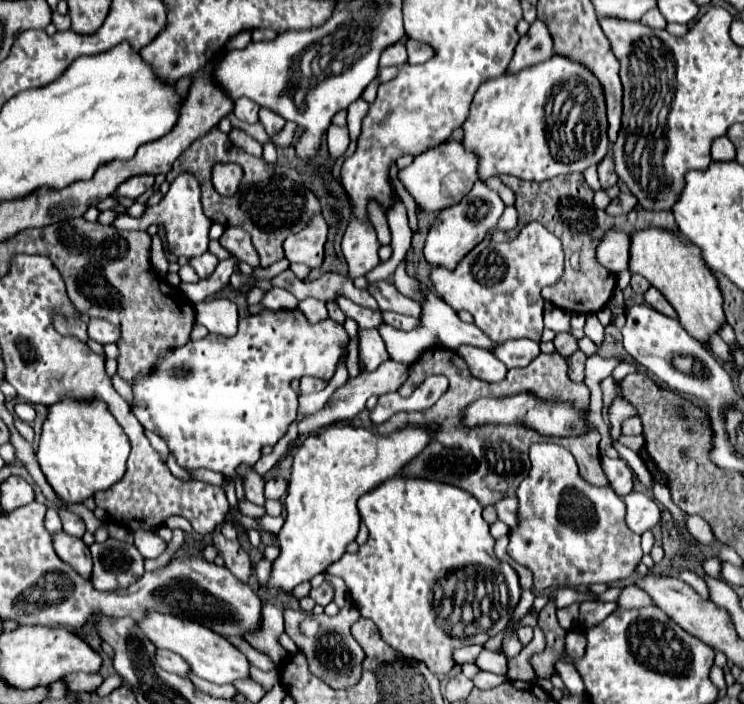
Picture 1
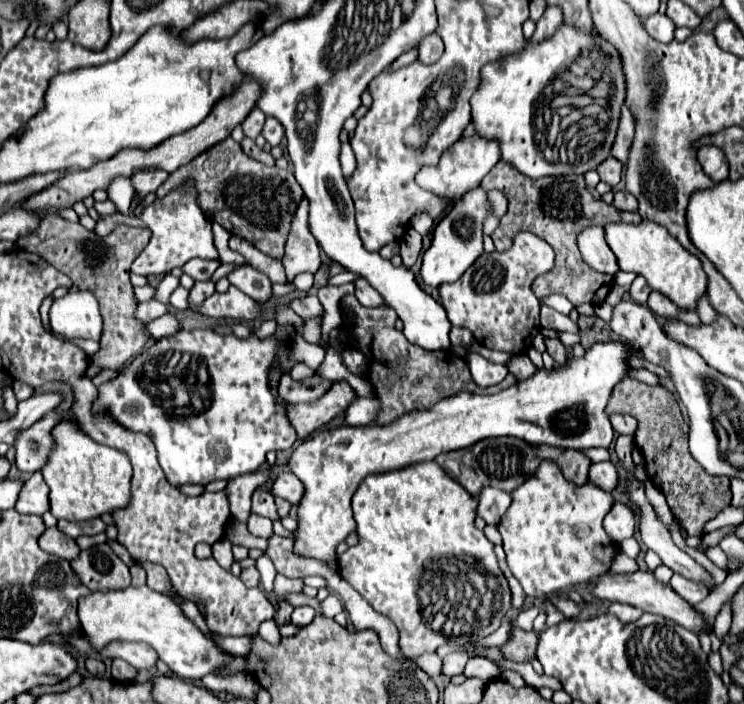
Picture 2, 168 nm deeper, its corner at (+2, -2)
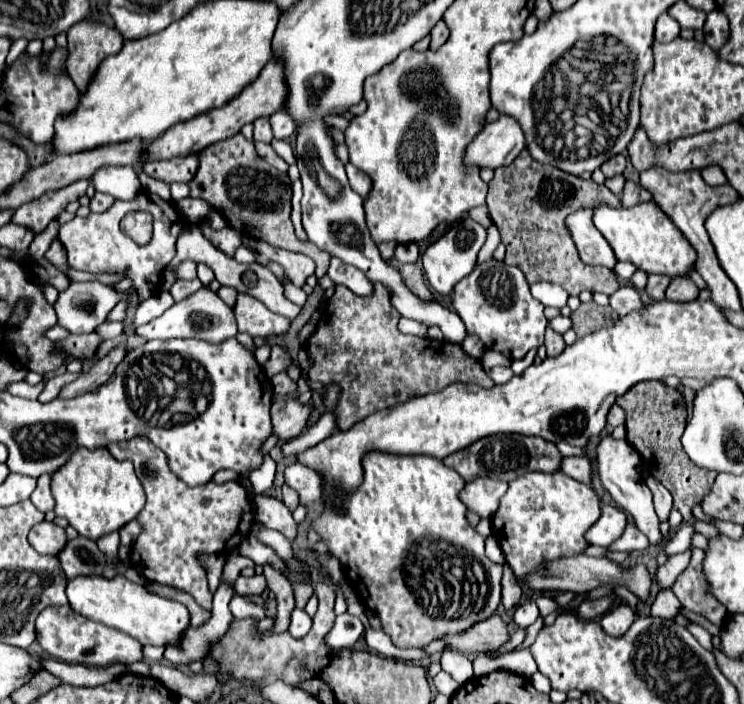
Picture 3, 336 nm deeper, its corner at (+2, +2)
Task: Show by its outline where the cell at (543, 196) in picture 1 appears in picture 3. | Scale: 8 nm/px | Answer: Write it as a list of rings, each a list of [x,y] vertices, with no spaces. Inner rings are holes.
[[[522,150],[512,164],[494,170],[494,178],[488,184],[486,204],[492,222],[500,230],[502,244],[506,246],[504,262],[522,268],[530,284],[542,280],[552,282],[562,286],[570,296],[578,296],[582,290],[604,292],[612,296],[620,288],[612,270],[588,266],[580,260],[564,222],[566,216],[578,208],[596,208],[600,204],[620,208],[620,198],[614,196],[606,186],[562,172],[550,164],[538,164],[528,156],[526,150]]]

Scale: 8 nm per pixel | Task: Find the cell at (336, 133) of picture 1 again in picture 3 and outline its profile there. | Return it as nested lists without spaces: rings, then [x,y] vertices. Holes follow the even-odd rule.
[[[346,164],[346,174],[348,174],[348,180],[350,180],[350,186],[354,188],[354,192],[358,192],[360,196],[366,198],[366,192],[370,190],[370,178],[358,170],[354,164]]]

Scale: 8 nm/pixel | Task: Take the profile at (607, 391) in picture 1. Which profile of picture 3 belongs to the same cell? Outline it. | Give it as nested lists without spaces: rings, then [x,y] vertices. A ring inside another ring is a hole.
[[[644,380],[618,396],[616,404],[626,412],[626,440],[640,452],[652,476],[668,488],[674,498],[674,508],[682,514],[682,518],[692,522],[692,508],[702,504],[702,498],[710,492],[716,472],[698,468],[682,450],[680,436],[686,428],[686,406],[682,394],[658,380]]]

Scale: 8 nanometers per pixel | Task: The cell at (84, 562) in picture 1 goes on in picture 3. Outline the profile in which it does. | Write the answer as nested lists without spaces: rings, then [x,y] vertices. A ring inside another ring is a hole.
[[[46,520],[30,530],[28,540],[40,554],[60,554],[68,542],[64,528]]]

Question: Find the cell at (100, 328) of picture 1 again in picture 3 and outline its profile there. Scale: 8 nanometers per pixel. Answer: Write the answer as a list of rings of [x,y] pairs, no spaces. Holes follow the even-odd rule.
[[[72,282],[60,292],[54,310],[58,326],[72,334],[90,334],[104,320],[106,314],[120,302],[120,294],[100,282]]]

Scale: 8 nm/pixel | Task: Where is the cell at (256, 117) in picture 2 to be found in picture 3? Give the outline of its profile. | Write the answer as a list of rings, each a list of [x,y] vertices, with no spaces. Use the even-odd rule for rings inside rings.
[[[258,118],[252,124],[254,124],[254,140],[262,140],[262,142],[270,142],[272,140],[270,122],[266,118]]]

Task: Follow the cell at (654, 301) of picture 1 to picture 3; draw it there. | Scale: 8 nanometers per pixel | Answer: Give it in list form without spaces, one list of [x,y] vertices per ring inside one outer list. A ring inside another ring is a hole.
[[[672,278],[666,288],[666,300],[670,302],[692,302],[698,298],[698,288],[688,278]]]

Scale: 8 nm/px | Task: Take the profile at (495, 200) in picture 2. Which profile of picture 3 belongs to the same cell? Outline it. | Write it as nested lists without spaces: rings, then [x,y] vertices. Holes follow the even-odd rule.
[[[478,206],[478,208],[472,208],[470,212],[468,212],[468,216],[472,218],[472,220],[476,220],[478,224],[482,224],[484,228],[488,228],[492,222],[490,222],[490,214],[488,214],[488,206]]]

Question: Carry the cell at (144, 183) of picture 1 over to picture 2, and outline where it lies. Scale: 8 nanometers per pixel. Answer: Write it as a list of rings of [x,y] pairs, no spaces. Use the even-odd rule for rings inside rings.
[[[142,170],[142,172],[136,172],[132,176],[132,184],[138,192],[138,202],[142,202],[148,194],[156,192],[160,184],[166,182],[166,176],[170,176],[168,172],[162,172],[162,170]]]

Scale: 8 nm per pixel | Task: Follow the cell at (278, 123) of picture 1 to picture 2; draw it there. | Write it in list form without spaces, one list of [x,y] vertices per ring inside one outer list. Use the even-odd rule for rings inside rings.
[[[266,118],[262,136],[266,138],[266,142],[270,146],[278,146],[282,142],[282,138],[284,138],[284,128],[282,128],[282,124],[276,118]]]

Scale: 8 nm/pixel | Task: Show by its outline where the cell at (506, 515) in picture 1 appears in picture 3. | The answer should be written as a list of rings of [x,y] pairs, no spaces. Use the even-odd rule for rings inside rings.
[[[476,478],[464,486],[464,492],[460,492],[460,500],[466,504],[468,510],[476,512],[480,518],[490,518],[498,510],[500,498],[506,488],[506,482]]]

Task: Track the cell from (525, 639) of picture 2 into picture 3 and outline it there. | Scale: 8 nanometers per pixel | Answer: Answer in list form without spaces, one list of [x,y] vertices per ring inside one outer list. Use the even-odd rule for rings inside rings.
[[[494,614],[490,620],[484,620],[482,624],[476,624],[474,628],[470,628],[470,632],[464,632],[462,636],[446,636],[446,642],[464,654],[494,652],[508,640],[510,626],[498,614]]]

